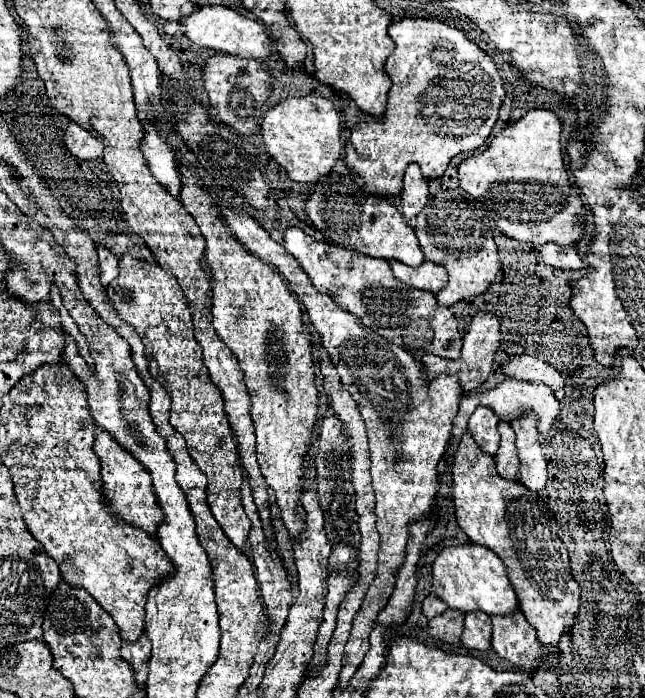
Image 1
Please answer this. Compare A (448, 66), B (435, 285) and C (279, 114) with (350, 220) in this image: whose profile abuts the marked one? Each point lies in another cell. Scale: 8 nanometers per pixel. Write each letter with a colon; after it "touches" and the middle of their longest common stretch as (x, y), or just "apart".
A: touches (365, 187)
B: touches (406, 263)
C: touches (320, 178)

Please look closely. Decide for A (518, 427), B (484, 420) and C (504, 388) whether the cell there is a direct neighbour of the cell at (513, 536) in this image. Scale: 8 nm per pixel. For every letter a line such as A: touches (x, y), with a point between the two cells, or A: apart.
A: touches (527, 487)
B: touches (478, 445)
C: touches (457, 448)

